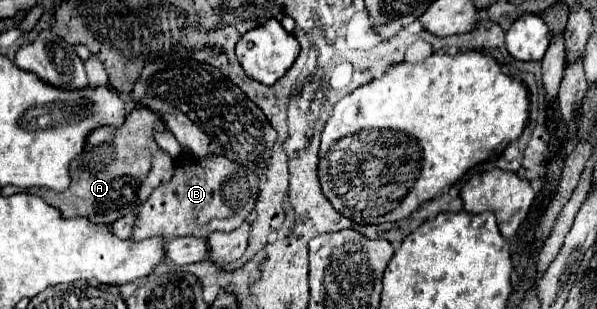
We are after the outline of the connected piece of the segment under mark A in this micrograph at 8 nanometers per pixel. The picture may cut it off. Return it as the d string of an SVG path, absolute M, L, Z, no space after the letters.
M146 106L134 108L124 126L100 128L88 136L82 160L72 162L72 184L68 190L64 190L64 194L38 186L28 188L26 192L38 194L46 204L58 208L64 218L86 216L96 224L112 224L118 218L132 214L158 186L172 180L174 160L158 146L154 138L154 134L164 128L164 118L158 112L148 110Z

